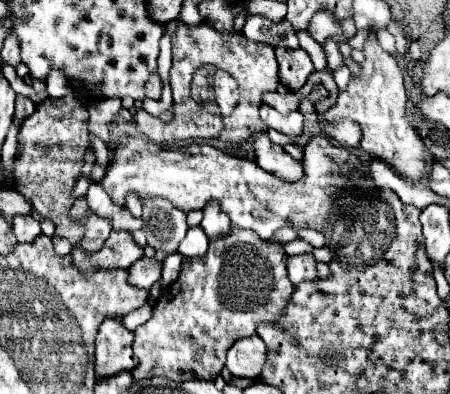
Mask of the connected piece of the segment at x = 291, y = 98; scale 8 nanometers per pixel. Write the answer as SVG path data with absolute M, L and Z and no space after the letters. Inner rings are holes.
M289 92L285 96L273 96L273 94L263 94L263 102L273 106L275 110L279 110L281 114L287 114L287 112L293 112L297 110L299 106L299 96L297 92Z

